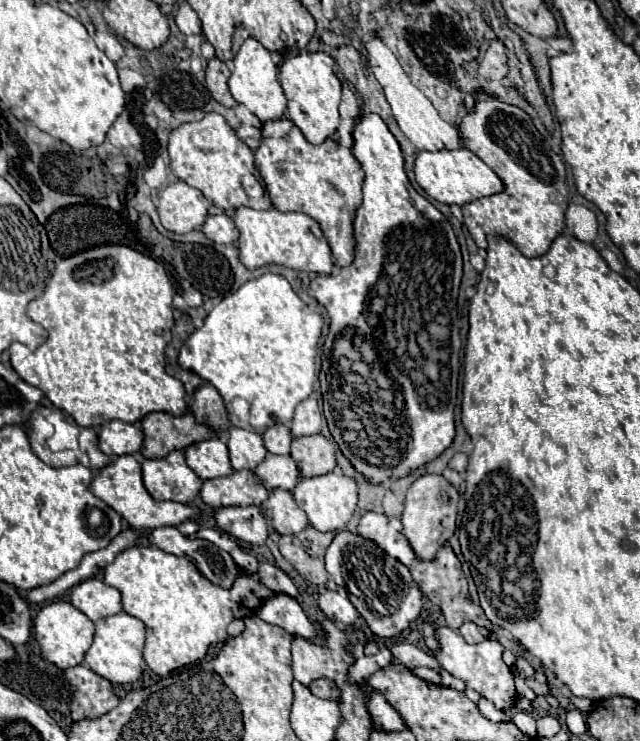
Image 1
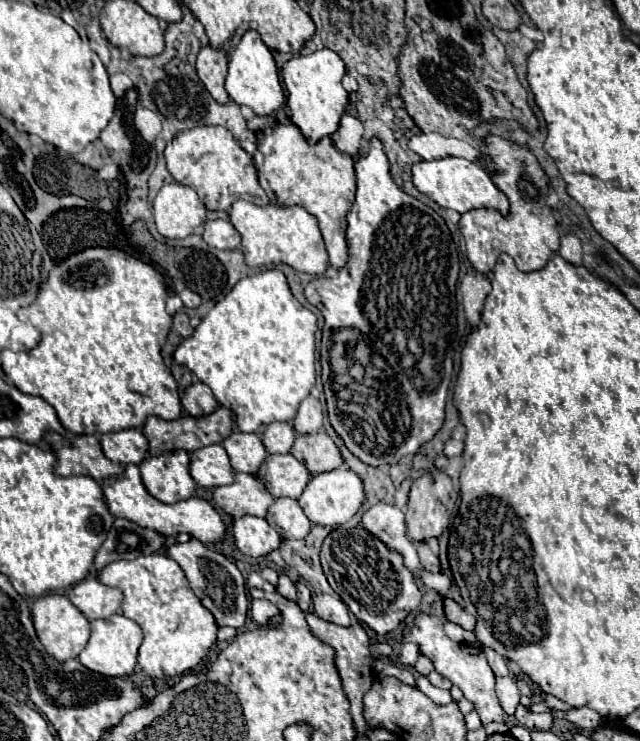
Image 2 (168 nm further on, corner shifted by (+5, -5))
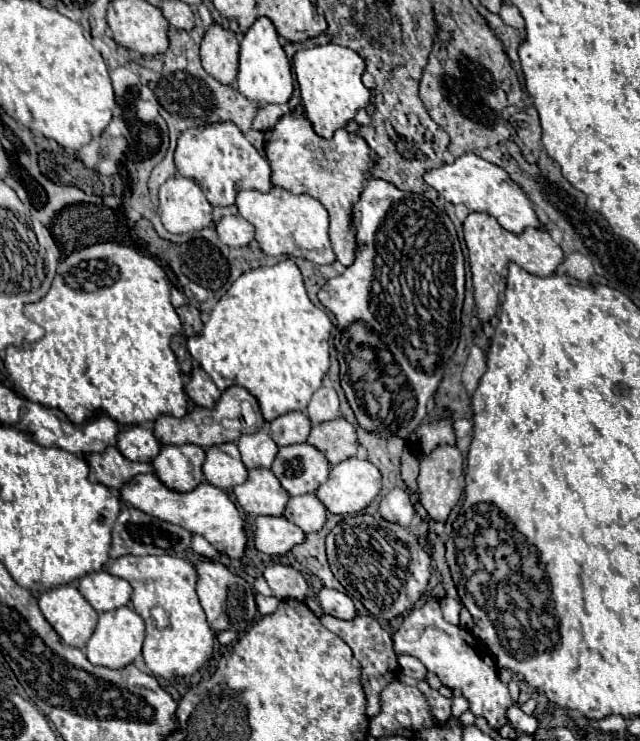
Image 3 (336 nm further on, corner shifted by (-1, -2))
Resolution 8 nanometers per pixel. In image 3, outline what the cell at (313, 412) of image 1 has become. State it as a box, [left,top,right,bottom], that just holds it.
[307,387,339,423]

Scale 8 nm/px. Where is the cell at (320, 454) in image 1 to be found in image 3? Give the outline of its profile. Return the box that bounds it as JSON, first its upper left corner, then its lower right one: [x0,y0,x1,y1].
[307,419,357,465]

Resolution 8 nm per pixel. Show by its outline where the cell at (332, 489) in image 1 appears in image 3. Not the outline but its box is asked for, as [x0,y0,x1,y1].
[317,457,381,515]

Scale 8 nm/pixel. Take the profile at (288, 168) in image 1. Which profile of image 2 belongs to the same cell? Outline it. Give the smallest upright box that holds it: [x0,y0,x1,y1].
[259,124,357,270]

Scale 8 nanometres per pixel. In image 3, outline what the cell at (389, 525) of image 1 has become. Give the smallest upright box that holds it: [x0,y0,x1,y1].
[379,489,415,529]

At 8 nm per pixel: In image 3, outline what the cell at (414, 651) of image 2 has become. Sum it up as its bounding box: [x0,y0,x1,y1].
[399,655,427,679]

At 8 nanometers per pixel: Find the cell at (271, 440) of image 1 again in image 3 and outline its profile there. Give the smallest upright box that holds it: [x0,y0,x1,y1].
[269,411,311,447]

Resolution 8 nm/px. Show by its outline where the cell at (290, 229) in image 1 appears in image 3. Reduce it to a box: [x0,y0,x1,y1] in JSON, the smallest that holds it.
[237,187,335,265]

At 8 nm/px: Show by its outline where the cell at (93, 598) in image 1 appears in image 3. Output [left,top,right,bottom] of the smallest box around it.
[79,571,131,613]

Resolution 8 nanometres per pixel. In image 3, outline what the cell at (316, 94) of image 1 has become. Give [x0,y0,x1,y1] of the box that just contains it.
[293,43,371,139]

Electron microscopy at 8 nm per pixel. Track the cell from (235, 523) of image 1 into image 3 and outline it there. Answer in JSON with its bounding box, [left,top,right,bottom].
[253,515,305,555]

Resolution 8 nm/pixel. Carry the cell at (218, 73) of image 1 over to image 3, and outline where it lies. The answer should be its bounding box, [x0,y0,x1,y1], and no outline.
[201,23,239,85]

